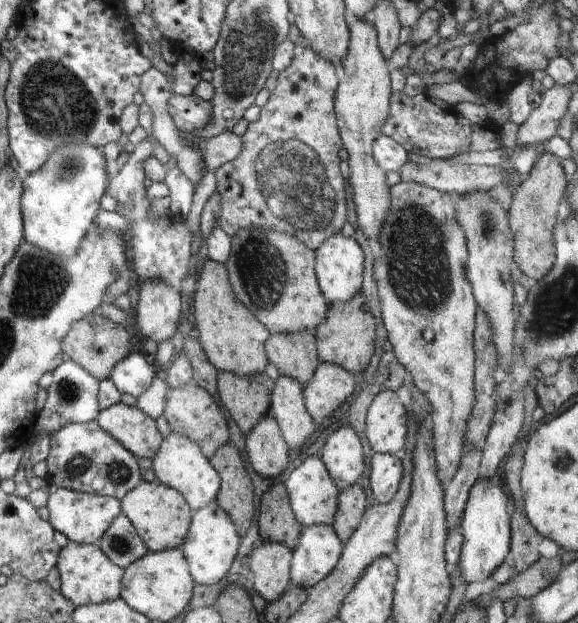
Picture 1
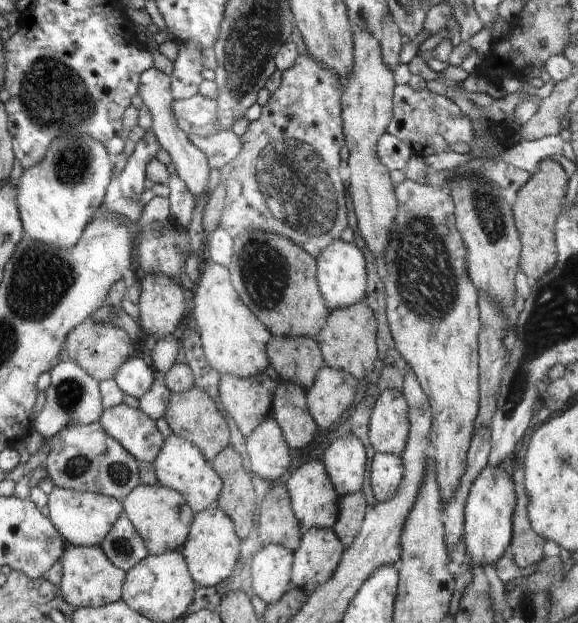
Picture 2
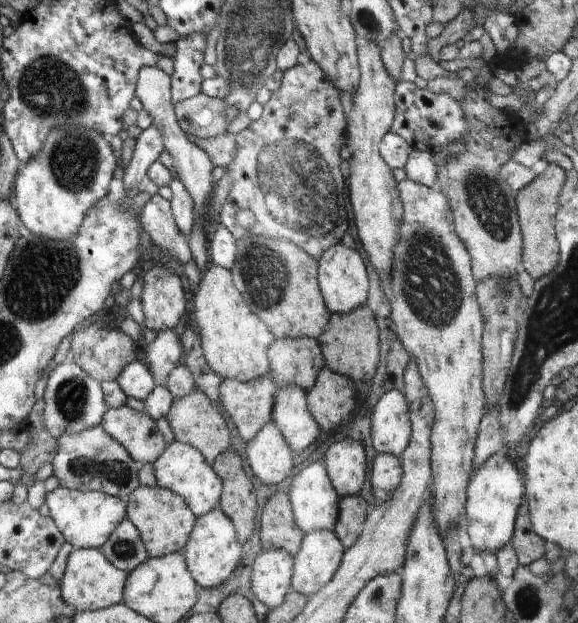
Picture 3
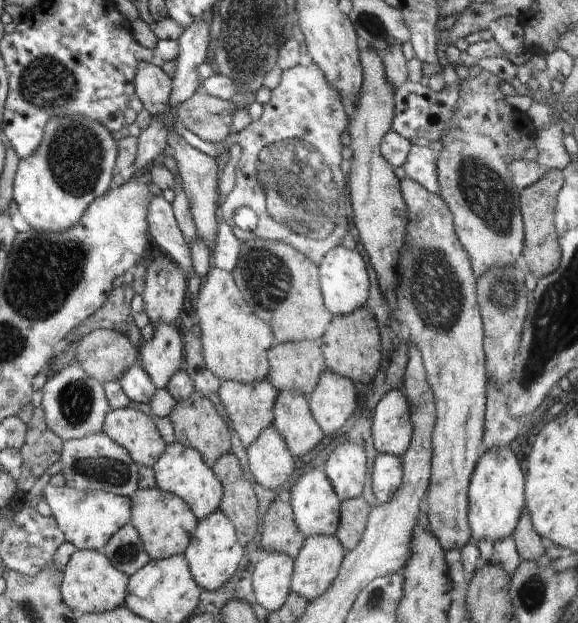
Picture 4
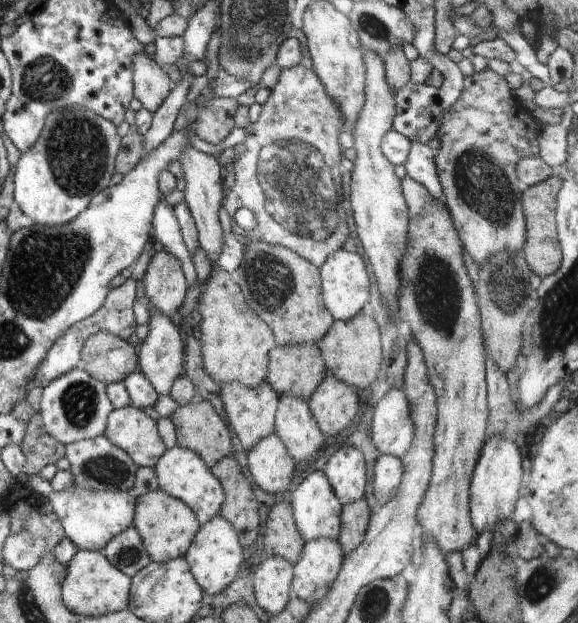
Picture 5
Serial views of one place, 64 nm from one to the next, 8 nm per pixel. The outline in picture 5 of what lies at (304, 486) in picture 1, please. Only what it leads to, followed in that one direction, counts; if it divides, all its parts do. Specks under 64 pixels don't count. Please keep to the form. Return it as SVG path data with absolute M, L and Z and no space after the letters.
M315 471L304 477L304 480L287 494L292 508L298 532L305 542L317 538L337 540L341 529L342 503L332 490L332 485L322 471Z

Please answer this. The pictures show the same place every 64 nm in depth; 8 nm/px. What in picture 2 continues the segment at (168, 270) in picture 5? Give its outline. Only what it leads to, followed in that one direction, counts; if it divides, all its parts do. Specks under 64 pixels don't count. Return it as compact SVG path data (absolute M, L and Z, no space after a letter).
M148 273L140 283L141 330L156 341L172 336L178 324L185 320L185 299L178 282L159 273Z

